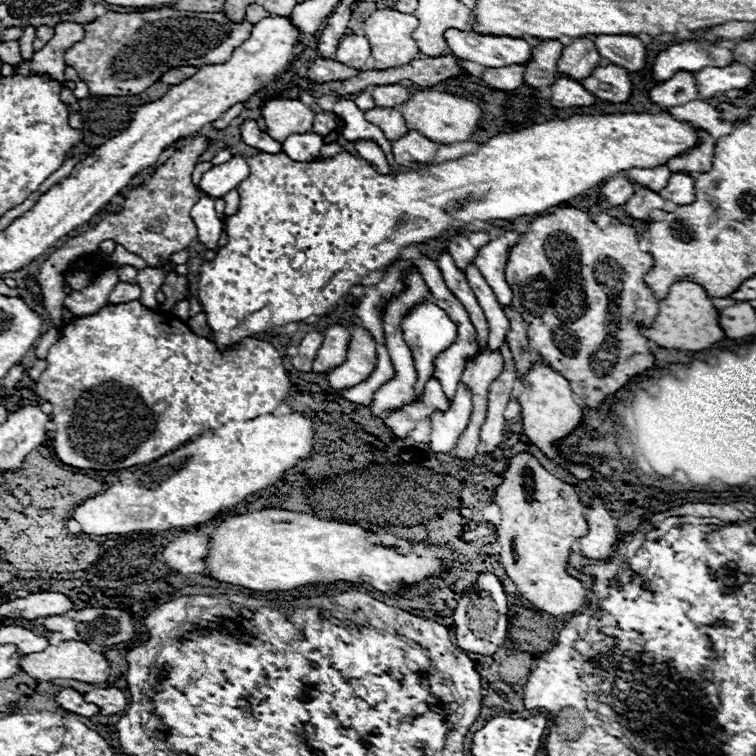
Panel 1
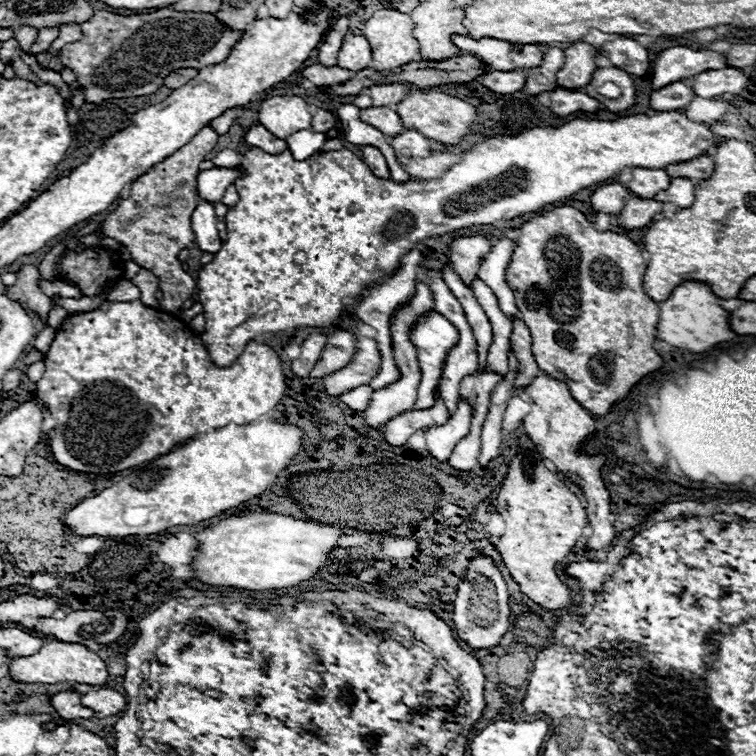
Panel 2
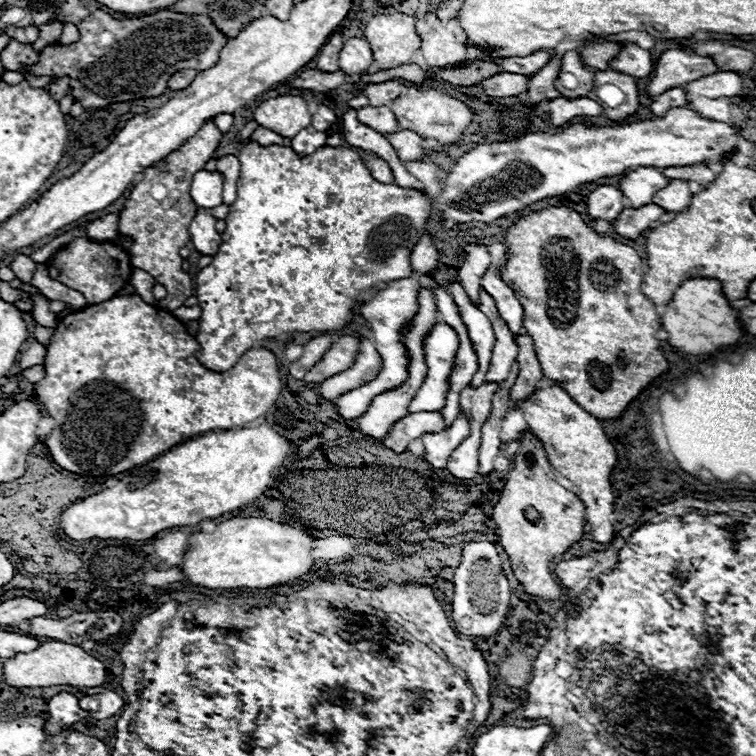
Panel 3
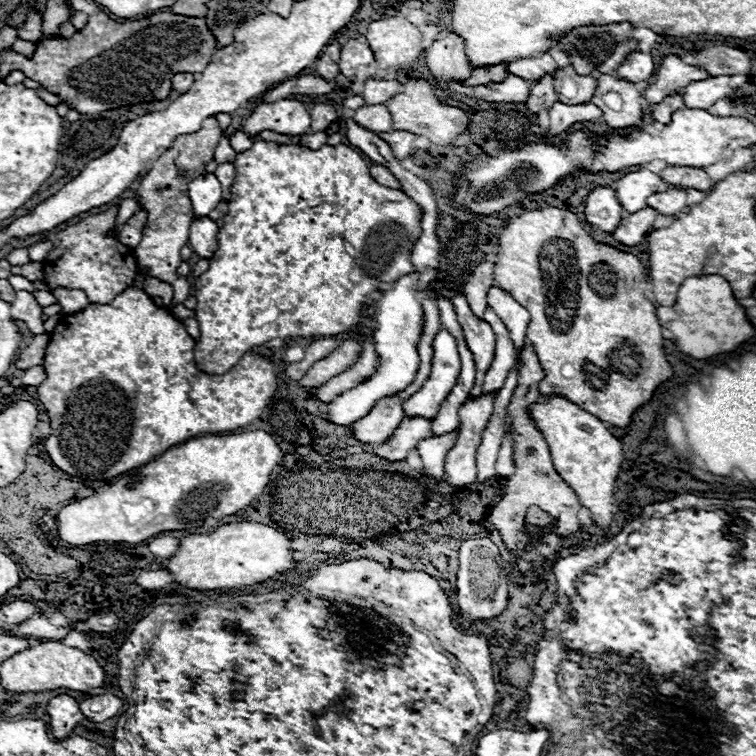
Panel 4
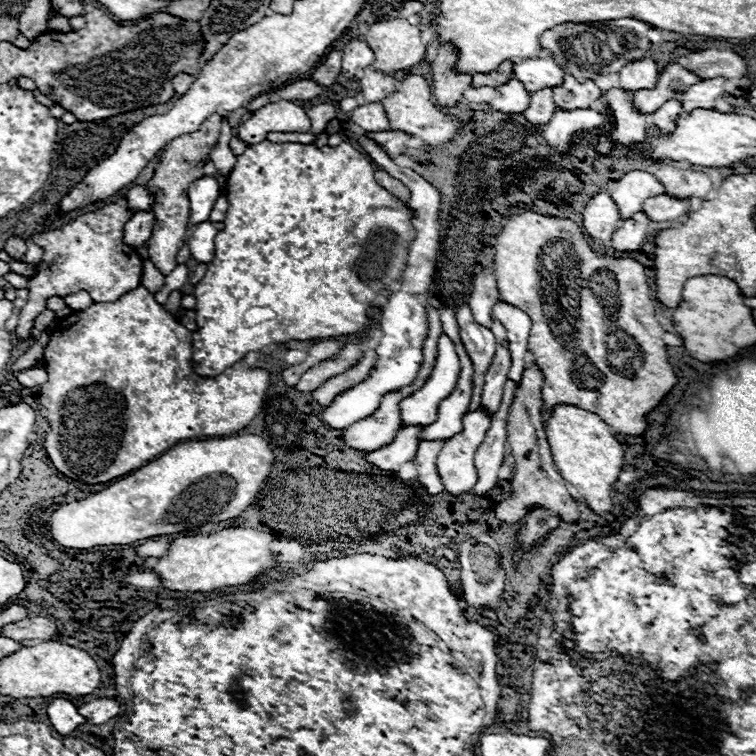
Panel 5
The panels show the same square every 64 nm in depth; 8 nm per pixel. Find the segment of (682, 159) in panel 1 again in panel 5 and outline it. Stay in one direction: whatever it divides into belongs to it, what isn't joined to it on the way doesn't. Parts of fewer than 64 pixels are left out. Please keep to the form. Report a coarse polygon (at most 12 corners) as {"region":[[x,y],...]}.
{"region":[[664,166],[656,176],[666,194],[706,198],[704,172]]}

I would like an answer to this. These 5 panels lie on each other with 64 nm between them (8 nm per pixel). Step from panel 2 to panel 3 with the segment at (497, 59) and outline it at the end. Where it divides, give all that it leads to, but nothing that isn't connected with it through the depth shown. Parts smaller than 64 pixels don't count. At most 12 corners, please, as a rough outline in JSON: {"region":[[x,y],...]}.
{"region":[[548,52],[496,60],[504,72],[530,76],[546,66]]}

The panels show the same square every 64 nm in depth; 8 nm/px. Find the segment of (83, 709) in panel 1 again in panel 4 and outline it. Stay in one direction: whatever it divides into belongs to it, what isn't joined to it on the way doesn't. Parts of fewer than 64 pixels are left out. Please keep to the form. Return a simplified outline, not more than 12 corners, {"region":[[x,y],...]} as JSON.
{"region":[[68,694],[50,700],[48,728],[66,738],[84,720]]}

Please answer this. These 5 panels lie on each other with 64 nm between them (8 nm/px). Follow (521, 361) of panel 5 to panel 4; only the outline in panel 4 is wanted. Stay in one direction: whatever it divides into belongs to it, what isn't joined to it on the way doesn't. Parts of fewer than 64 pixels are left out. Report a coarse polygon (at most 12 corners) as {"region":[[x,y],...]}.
{"region":[[498,284],[488,304],[510,332],[516,350],[526,342],[530,314]]}

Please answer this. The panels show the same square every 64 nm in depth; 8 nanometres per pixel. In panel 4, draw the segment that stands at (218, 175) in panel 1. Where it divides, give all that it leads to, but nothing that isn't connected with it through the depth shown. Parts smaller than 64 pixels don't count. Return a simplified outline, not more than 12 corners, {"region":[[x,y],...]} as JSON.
{"region":[[198,174],[188,186],[196,218],[222,200],[216,174]]}

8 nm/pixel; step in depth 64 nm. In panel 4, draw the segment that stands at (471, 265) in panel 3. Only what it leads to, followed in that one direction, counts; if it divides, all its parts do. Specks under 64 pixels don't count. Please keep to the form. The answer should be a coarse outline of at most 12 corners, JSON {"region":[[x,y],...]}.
{"region":[[478,262],[464,282],[464,294],[476,316],[484,316],[492,262]]}

